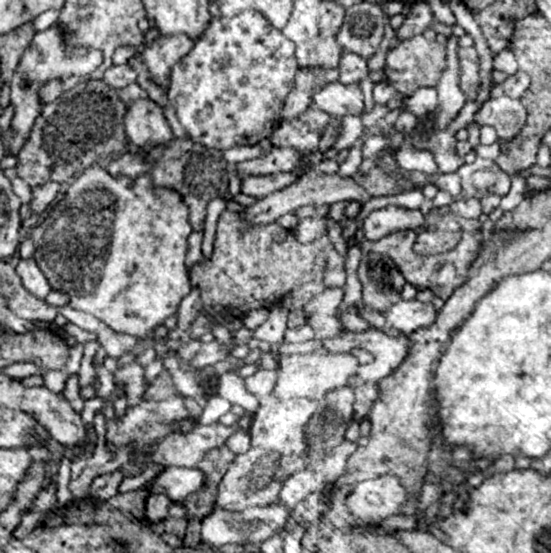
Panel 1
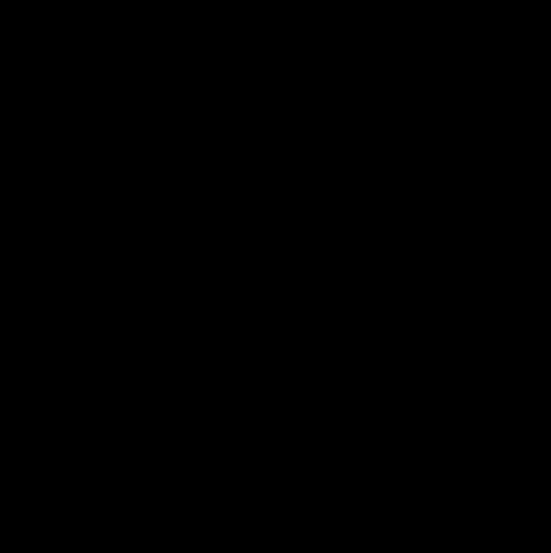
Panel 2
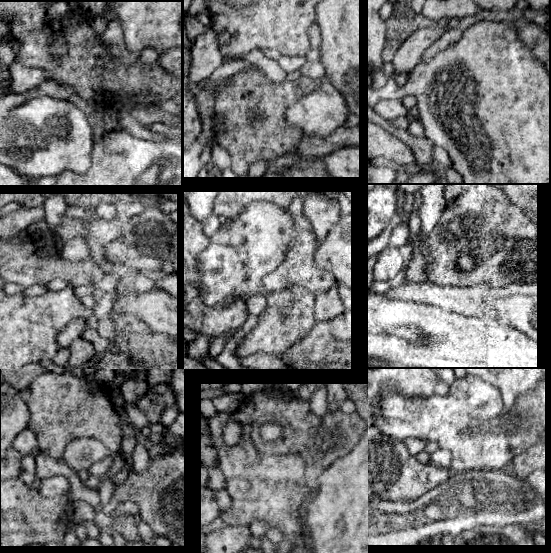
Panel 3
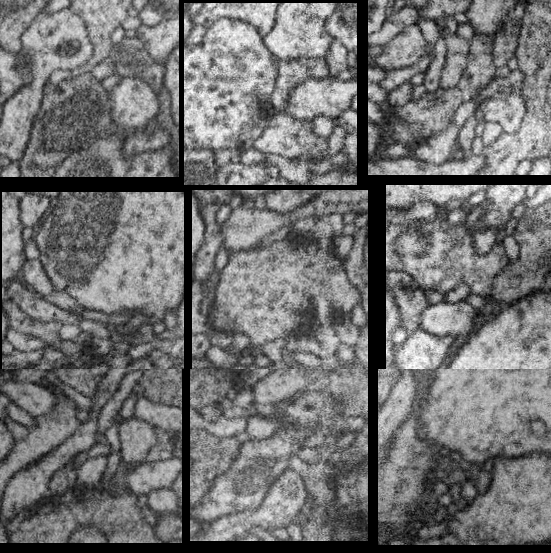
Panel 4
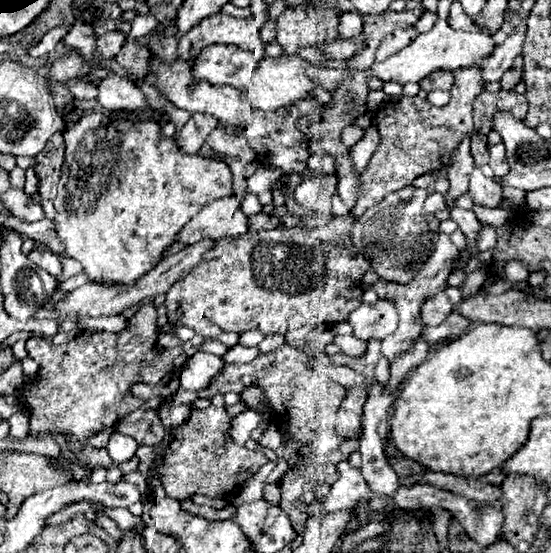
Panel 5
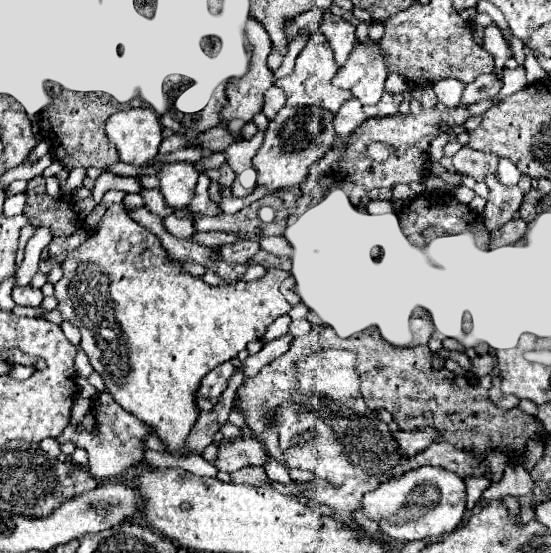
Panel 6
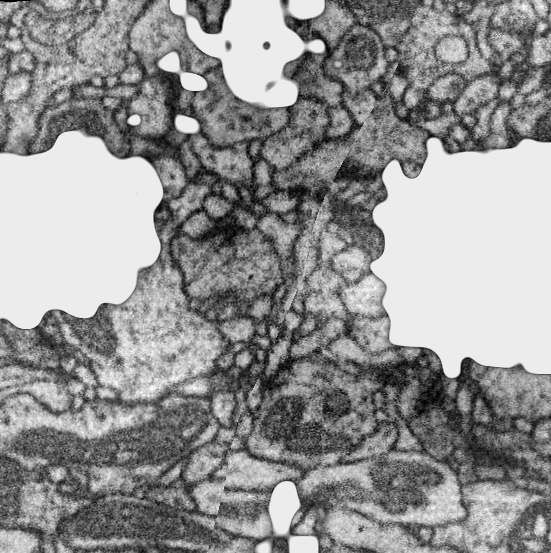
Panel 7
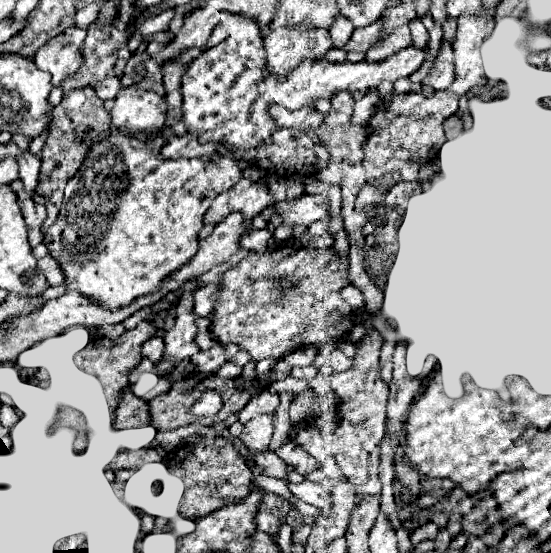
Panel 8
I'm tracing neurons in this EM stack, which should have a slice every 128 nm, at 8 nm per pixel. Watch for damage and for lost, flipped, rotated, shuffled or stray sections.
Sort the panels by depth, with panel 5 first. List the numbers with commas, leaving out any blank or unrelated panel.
5, 8, 4, 1, 7, 3, 6

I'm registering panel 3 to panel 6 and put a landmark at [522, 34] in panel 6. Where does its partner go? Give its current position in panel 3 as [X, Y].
[155, 396]

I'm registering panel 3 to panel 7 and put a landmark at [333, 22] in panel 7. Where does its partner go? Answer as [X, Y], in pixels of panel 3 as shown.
[321, 199]

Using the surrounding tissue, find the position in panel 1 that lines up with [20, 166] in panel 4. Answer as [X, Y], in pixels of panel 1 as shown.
[25, 174]

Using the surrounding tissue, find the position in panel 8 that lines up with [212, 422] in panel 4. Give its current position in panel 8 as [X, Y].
[213, 446]

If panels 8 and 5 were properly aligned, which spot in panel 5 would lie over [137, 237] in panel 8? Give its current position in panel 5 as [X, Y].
[128, 237]

